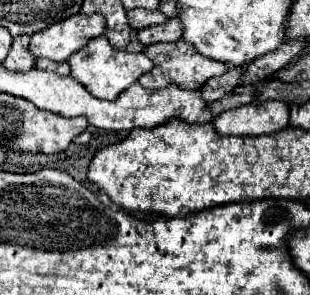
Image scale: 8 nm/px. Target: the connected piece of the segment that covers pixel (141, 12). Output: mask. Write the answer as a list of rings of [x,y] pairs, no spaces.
[[[130,9],[126,13],[128,17],[128,25],[132,29],[144,29],[144,27],[152,27],[152,25],[162,25],[166,23],[166,15],[160,11],[148,11],[148,9]]]

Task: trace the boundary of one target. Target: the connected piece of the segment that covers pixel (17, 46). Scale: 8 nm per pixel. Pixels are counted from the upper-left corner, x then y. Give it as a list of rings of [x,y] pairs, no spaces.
[[[28,35],[14,37],[14,43],[12,43],[10,53],[8,53],[6,61],[4,61],[4,67],[14,69],[14,71],[30,71],[30,69],[34,69],[36,59],[30,55],[28,43],[30,43]]]

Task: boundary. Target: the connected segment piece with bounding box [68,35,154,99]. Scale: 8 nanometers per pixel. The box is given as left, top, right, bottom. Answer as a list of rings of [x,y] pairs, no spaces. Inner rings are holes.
[[[104,35],[90,39],[86,43],[86,47],[72,53],[68,59],[68,65],[70,65],[70,75],[76,81],[80,81],[84,87],[88,87],[88,91],[92,95],[96,95],[98,99],[118,99],[118,95],[124,89],[128,89],[132,83],[136,83],[140,79],[140,75],[148,73],[154,67],[154,63],[144,53],[116,51],[114,47],[110,47],[110,43]]]

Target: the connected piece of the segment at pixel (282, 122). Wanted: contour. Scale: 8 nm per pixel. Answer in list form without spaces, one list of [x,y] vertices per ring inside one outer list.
[[[280,101],[242,105],[214,119],[214,129],[220,135],[266,135],[284,127],[288,127],[288,105]]]

